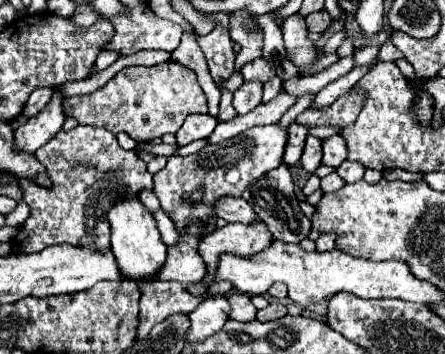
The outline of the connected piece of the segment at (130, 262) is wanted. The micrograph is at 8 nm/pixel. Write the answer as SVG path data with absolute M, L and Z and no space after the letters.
M125 197L115 201L115 207L111 207L107 213L107 219L111 225L111 249L121 273L135 281L155 275L165 263L167 247L161 241L157 221L153 219L151 211L137 197Z

